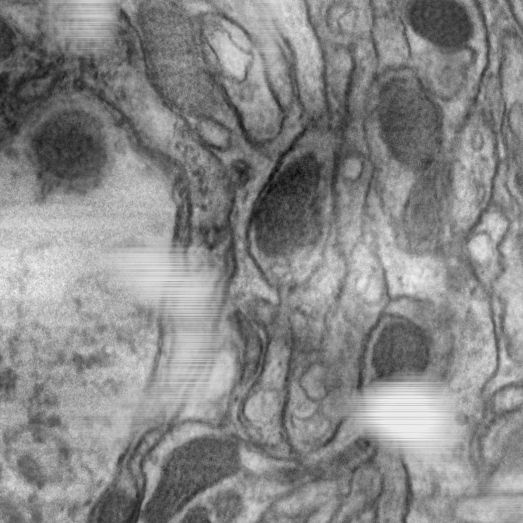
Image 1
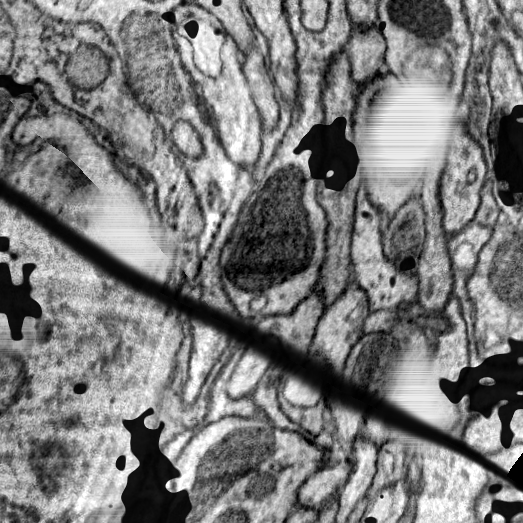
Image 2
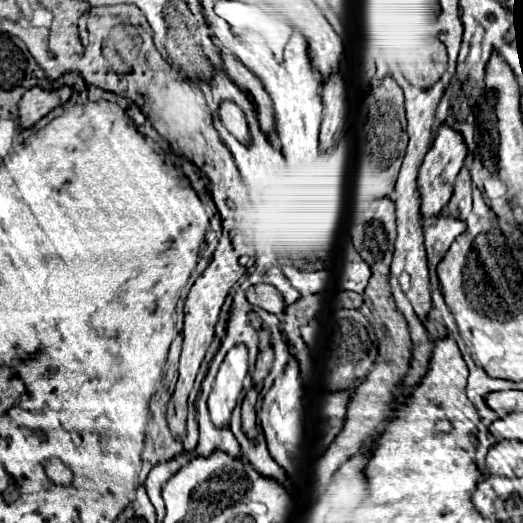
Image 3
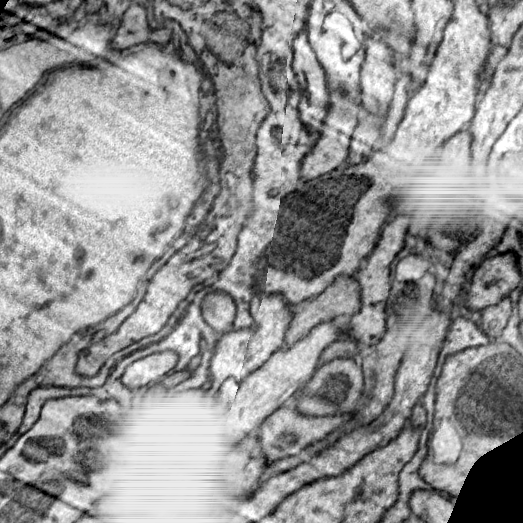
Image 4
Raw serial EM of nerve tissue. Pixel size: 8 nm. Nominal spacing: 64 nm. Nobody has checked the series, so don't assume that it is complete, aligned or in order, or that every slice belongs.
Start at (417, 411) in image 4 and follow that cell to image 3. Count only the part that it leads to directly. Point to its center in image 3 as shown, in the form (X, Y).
(434, 325)

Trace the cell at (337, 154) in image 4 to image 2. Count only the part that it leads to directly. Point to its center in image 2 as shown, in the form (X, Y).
(235, 114)

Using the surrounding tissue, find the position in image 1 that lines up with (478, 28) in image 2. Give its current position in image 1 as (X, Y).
(494, 35)

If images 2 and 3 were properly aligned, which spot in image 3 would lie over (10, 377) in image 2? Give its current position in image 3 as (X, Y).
(9, 386)

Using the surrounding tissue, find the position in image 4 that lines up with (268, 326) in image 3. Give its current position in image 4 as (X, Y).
(210, 344)

